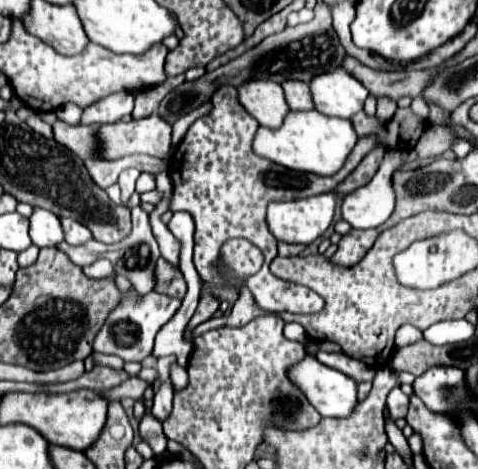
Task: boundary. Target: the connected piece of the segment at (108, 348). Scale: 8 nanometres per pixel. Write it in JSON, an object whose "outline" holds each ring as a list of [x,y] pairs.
{"outline":[[[150,291],[148,295],[142,295],[140,299],[124,297],[120,305],[122,307],[112,311],[112,315],[106,319],[104,327],[96,335],[94,351],[104,353],[104,355],[118,355],[124,361],[142,361],[152,353],[156,333],[160,331],[162,323],[166,323],[166,319],[170,319],[176,313],[176,309],[180,308],[181,300],[164,295],[164,293]]]}

